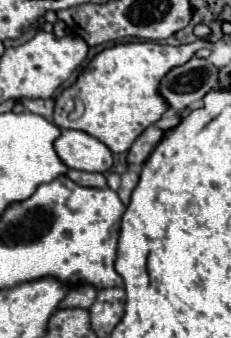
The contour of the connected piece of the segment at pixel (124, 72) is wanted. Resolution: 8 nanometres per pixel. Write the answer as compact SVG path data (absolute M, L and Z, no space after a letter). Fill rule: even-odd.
M196 40L182 46L168 46L158 42L126 42L102 50L78 76L76 84L66 88L56 98L54 124L58 128L74 128L86 132L104 142L114 154L128 152L136 136L140 136L144 128L156 124L168 110L168 102L158 92L160 80L172 68L186 64L202 46L208 46L208 42ZM76 100L82 100L84 114L76 120L70 120Z

